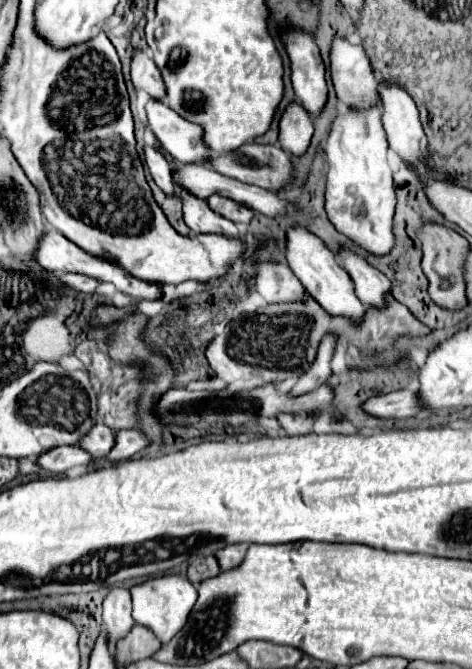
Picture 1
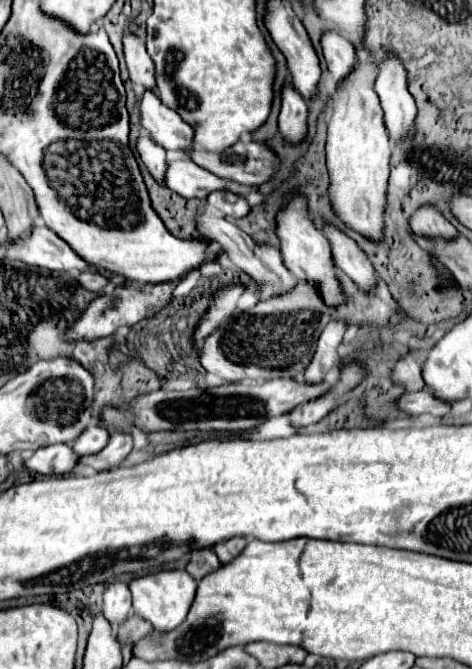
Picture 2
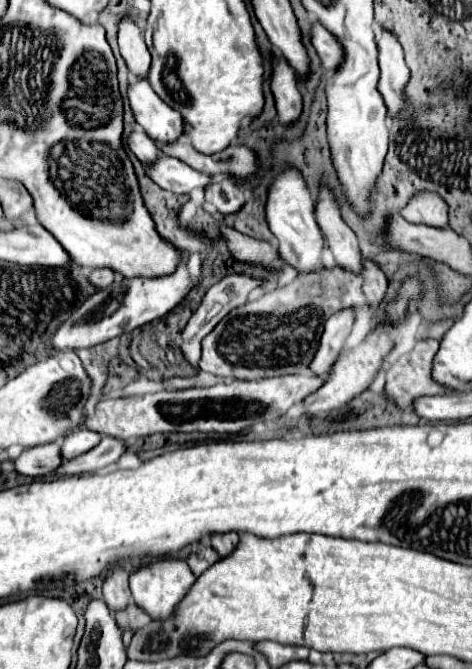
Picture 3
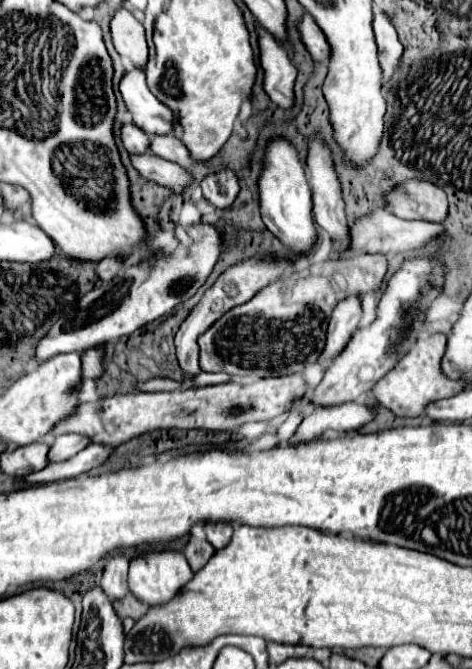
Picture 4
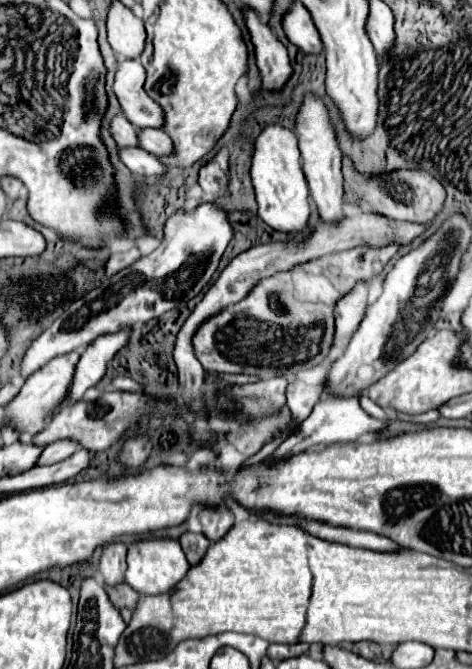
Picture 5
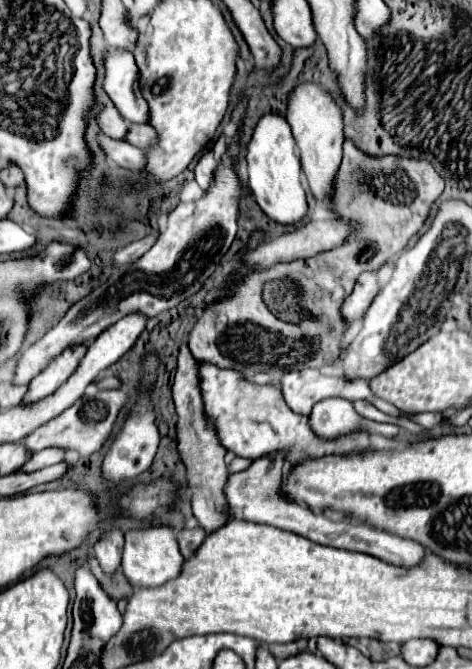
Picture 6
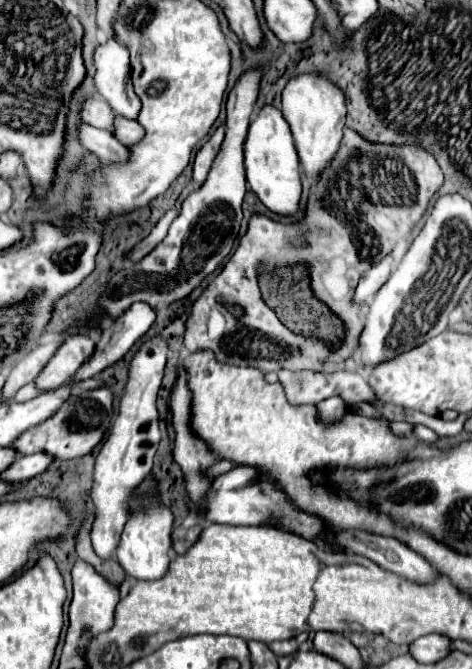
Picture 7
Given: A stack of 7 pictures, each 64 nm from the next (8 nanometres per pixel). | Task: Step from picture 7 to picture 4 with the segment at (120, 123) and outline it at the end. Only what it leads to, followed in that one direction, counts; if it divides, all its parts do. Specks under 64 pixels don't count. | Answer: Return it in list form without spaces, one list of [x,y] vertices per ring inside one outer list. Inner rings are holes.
[[[174,134],[152,136],[150,138],[150,150],[152,150],[152,154],[166,158],[166,160],[174,160],[176,164],[180,164],[184,168],[192,168],[192,166],[200,164],[200,162],[192,160],[188,148],[184,148],[184,144]]]

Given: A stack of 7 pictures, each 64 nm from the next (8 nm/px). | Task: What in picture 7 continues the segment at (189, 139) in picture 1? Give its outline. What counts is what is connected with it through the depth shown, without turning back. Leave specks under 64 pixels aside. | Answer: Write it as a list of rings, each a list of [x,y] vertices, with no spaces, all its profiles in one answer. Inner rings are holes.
[[[110,40],[108,44],[96,48],[94,64],[94,80],[100,96],[108,100],[108,104],[118,116],[136,120],[140,112],[140,98],[132,88],[132,66],[128,48],[116,40]]]

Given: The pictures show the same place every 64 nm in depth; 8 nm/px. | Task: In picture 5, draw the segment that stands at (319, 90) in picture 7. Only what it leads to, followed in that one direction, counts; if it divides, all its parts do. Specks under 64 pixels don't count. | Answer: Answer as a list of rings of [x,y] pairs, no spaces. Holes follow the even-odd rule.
[[[306,96],[304,104],[300,108],[300,114],[296,118],[296,134],[298,134],[298,146],[302,152],[302,168],[308,180],[310,198],[316,204],[318,216],[326,224],[336,224],[344,216],[344,178],[342,178],[342,152],[338,148],[334,130],[328,120],[328,112],[320,98]]]

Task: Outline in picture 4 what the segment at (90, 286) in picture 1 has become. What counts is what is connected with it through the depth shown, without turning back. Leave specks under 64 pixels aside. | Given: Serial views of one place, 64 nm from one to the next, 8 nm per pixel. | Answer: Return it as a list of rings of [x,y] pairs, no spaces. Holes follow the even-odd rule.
[[[106,258],[106,260],[102,260],[102,262],[98,264],[96,276],[98,276],[100,280],[112,280],[112,278],[118,274],[120,268],[122,268],[122,264],[120,264],[118,258]]]

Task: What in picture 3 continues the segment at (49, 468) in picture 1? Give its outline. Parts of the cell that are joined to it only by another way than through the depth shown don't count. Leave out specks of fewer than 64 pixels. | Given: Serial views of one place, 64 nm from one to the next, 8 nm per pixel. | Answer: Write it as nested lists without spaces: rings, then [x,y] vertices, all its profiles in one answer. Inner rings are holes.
[[[50,442],[44,446],[34,446],[22,452],[22,456],[16,460],[16,470],[24,476],[50,476],[64,464],[60,442]]]

